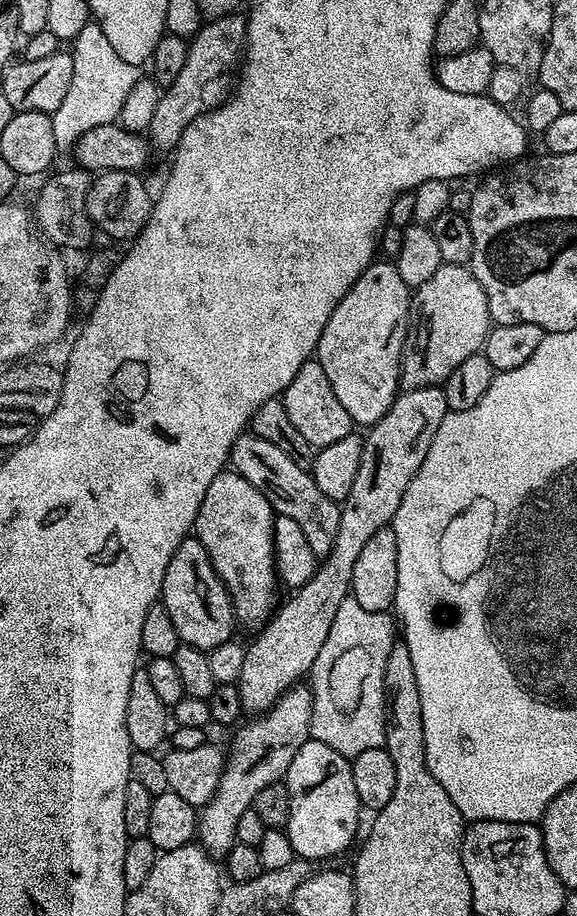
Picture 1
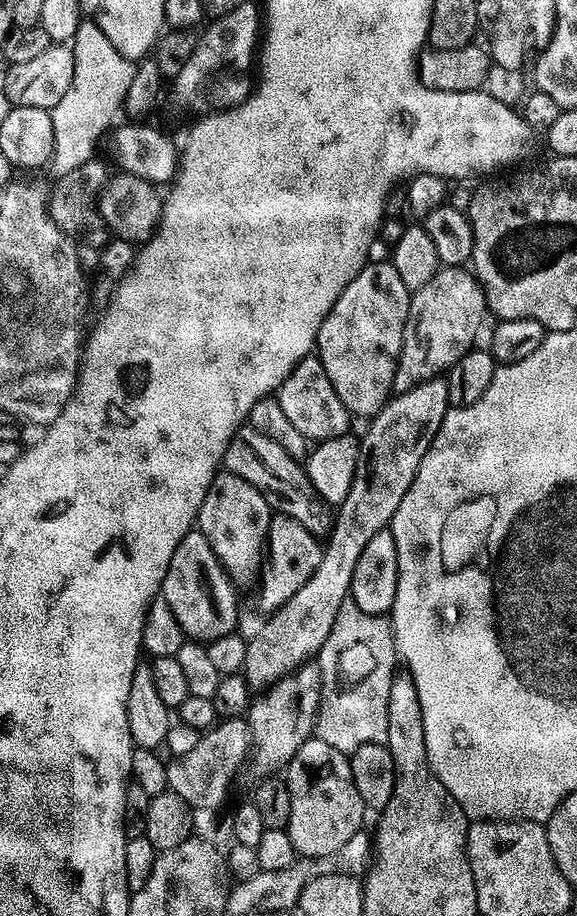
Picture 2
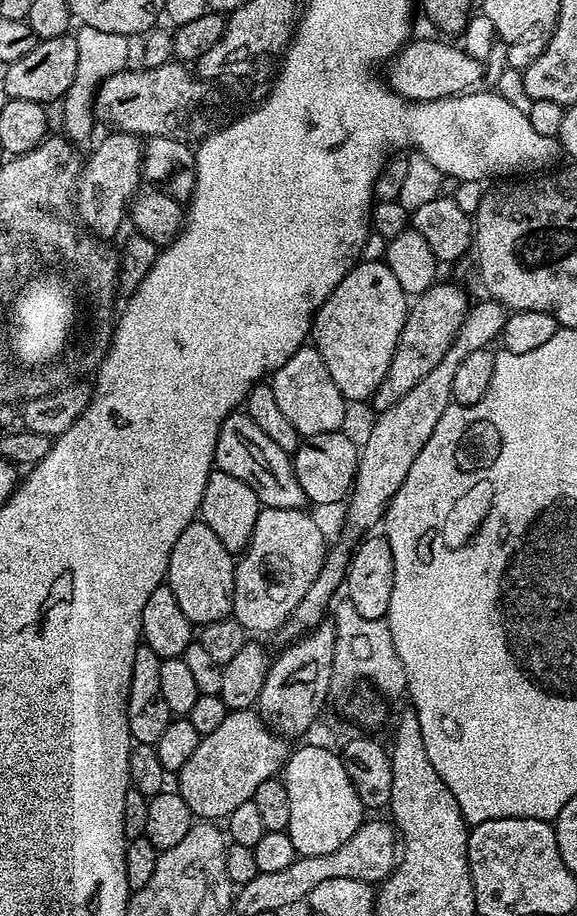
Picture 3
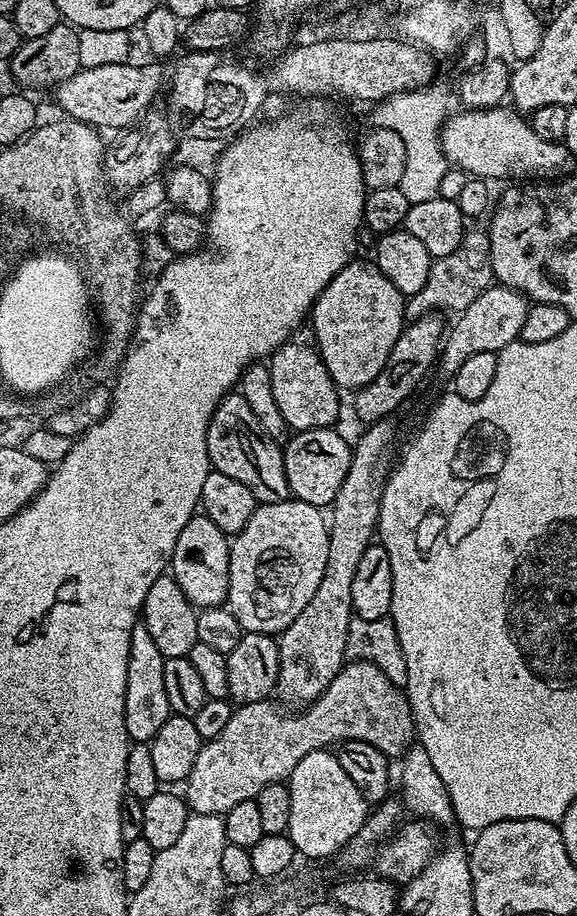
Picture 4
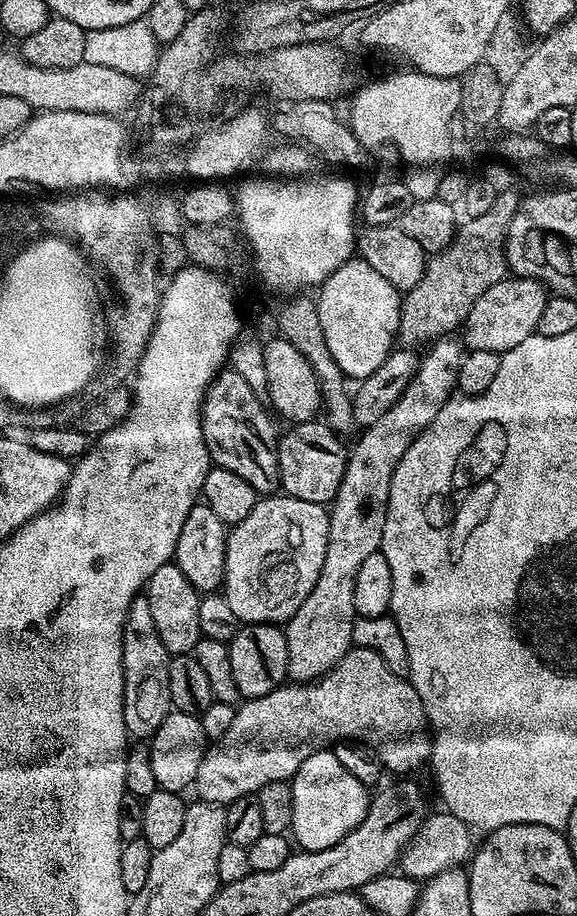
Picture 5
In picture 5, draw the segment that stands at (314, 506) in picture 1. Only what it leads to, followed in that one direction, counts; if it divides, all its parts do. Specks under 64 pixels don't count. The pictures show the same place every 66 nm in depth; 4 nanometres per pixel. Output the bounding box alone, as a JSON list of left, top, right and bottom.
[204,370,281,494]

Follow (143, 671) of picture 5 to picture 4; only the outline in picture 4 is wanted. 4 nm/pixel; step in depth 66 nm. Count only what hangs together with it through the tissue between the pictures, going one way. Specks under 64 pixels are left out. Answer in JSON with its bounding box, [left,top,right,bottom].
[124,622,170,744]

